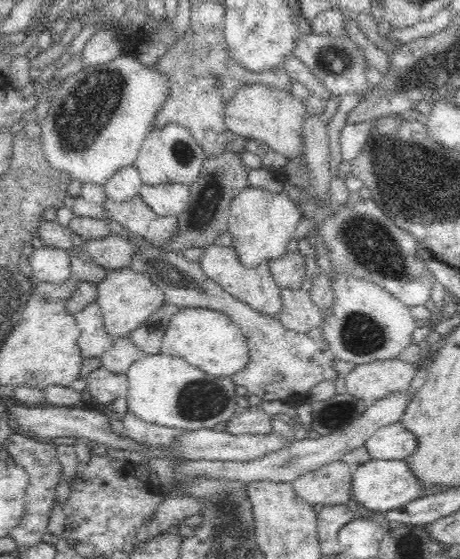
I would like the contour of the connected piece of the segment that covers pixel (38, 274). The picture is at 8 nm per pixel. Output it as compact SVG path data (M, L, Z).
M52 246L35 249L28 257L35 284L53 283L61 285L71 279L71 260L63 249L54 249Z

